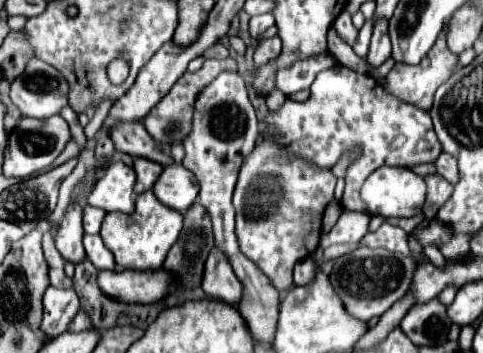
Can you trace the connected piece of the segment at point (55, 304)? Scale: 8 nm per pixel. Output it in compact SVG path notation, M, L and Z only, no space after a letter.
M48 286L44 294L44 332L60 336L66 332L68 322L76 316L80 300L74 288L56 288Z

